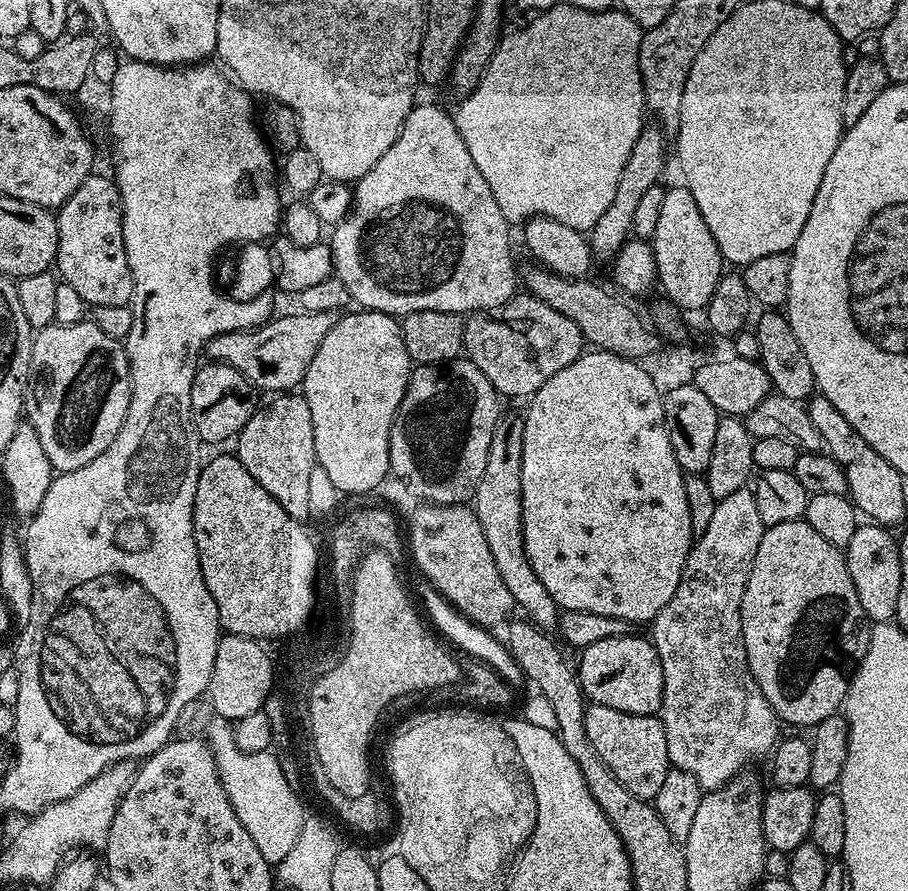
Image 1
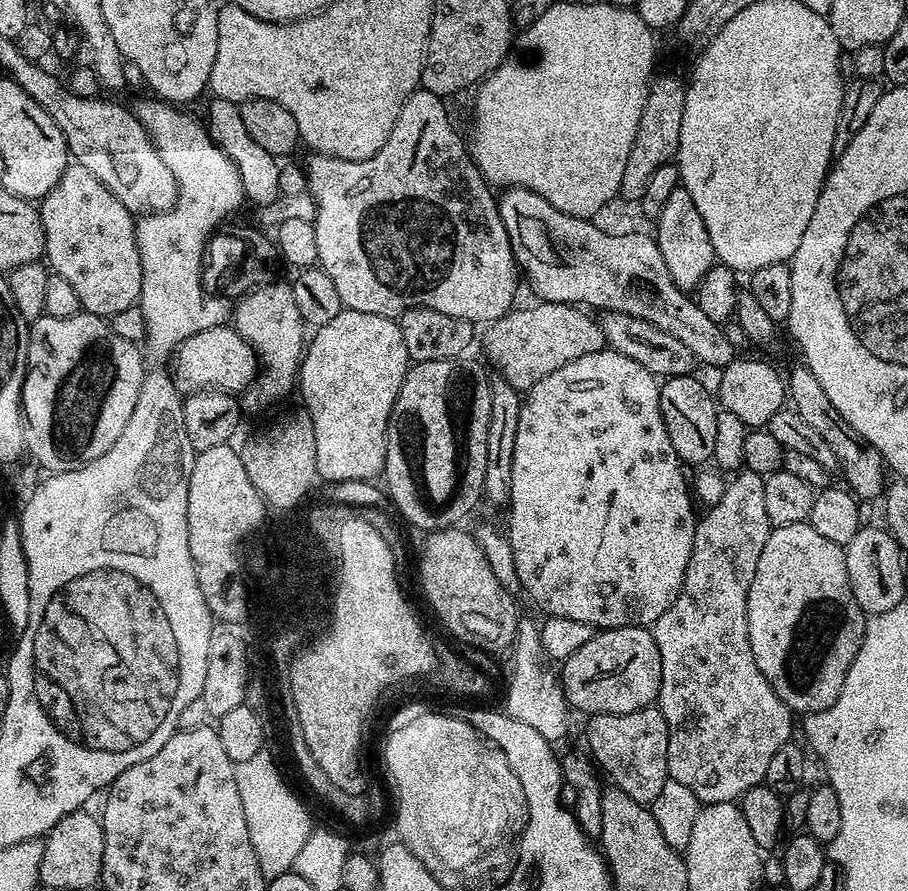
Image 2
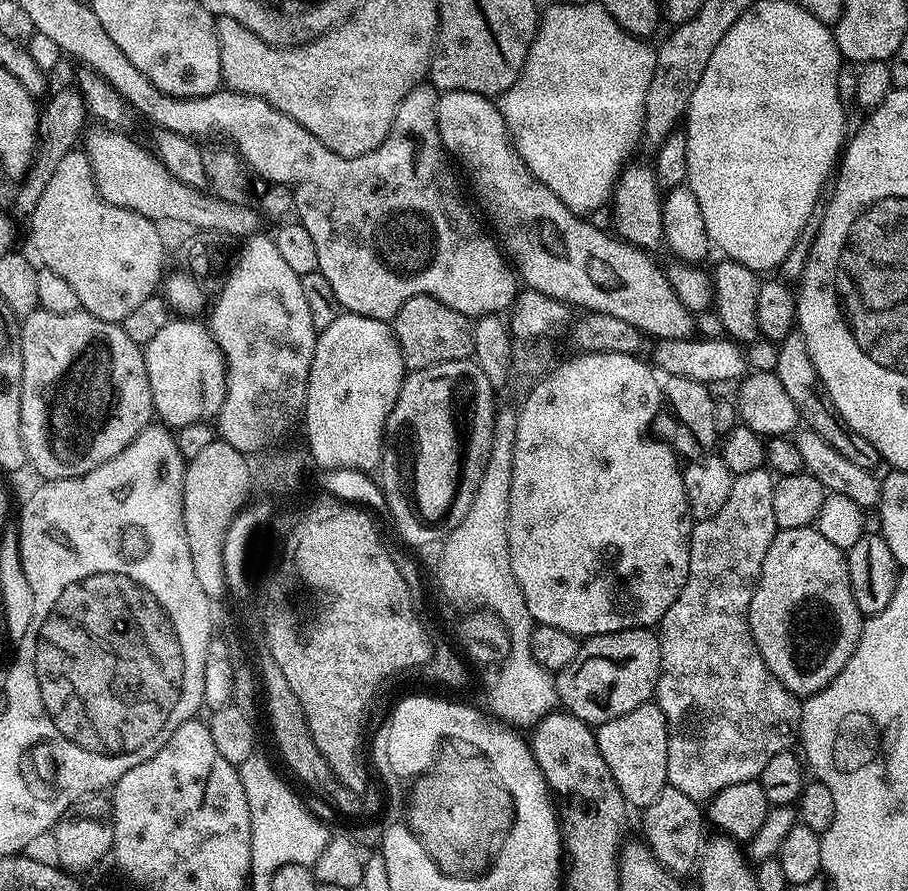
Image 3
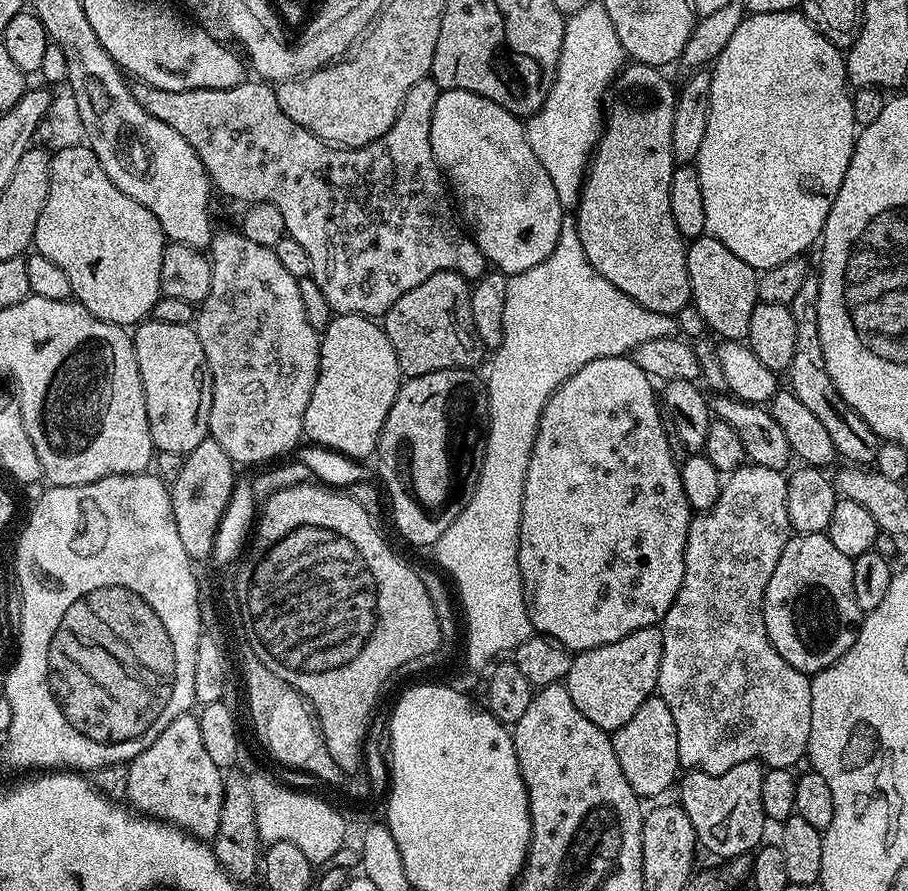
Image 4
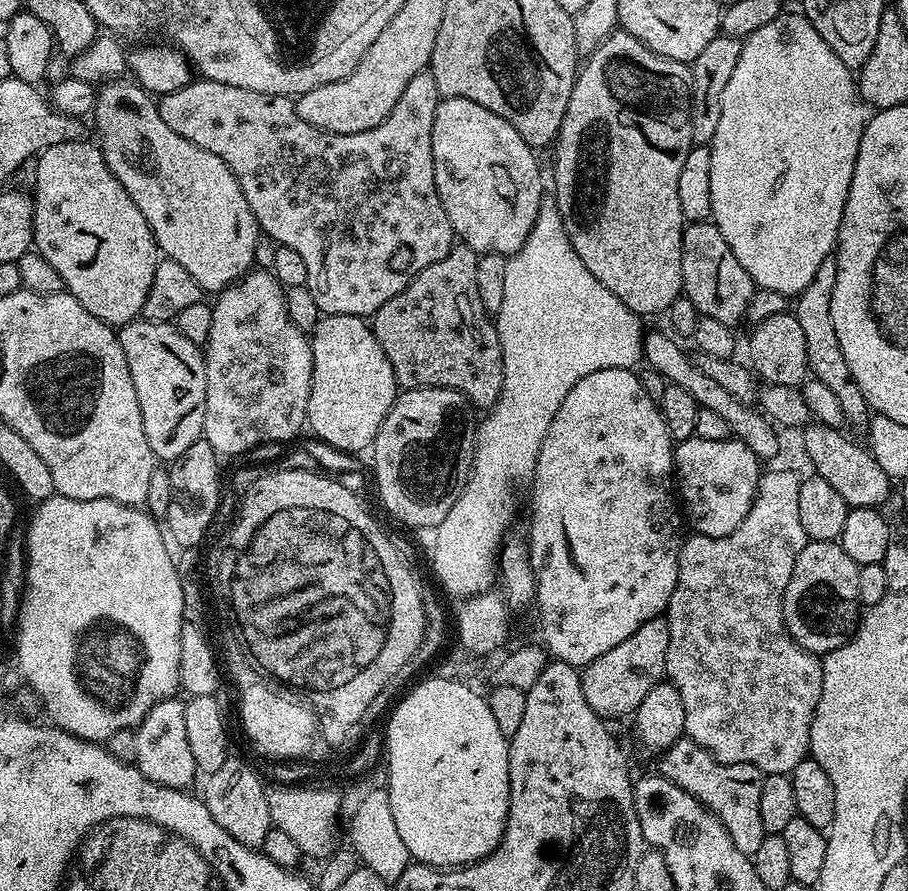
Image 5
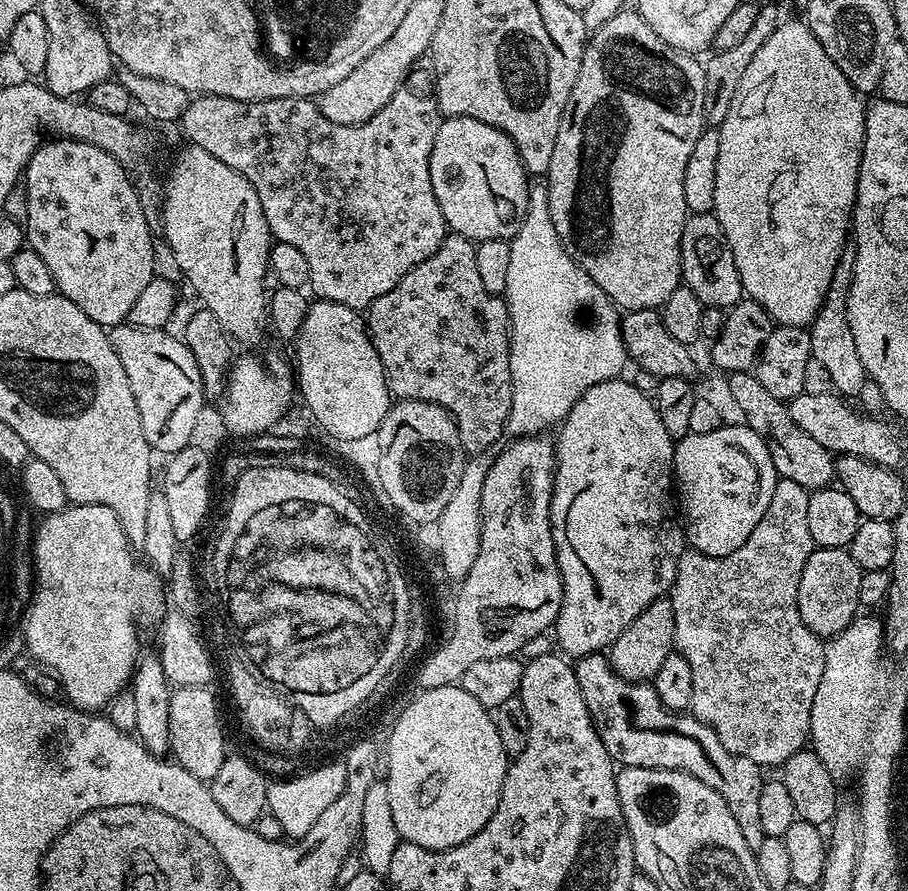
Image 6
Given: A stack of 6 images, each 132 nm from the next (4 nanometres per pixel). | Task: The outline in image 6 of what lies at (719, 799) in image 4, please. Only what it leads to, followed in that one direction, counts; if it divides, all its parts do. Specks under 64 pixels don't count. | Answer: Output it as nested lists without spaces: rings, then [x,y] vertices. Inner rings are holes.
[[[607,655],[581,656],[574,667],[578,686],[582,686],[582,698],[586,698],[586,710],[590,710],[592,725],[613,761],[629,768],[665,768],[689,772],[710,786],[710,790],[718,790],[718,794],[722,794],[748,845],[753,850],[762,846],[765,835],[758,797],[762,794],[765,777],[760,776],[761,765],[750,762],[750,758],[730,754],[730,750],[718,742],[718,734],[714,734],[710,726],[695,716],[677,714],[662,706],[651,683],[633,682],[619,676],[612,669]]]

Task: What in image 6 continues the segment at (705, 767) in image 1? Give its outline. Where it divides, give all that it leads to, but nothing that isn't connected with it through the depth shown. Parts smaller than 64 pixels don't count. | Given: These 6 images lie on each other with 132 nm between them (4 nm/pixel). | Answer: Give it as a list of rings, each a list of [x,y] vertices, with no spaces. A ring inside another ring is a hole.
[[[777,479],[774,498],[770,498],[770,506],[766,506],[766,514],[762,514],[762,522],[754,526],[754,534],[750,534],[750,538],[746,538],[746,542],[738,546],[738,550],[725,556],[707,556],[695,550],[684,551],[678,562],[676,583],[672,585],[670,593],[674,606],[674,634],[676,635],[674,648],[679,655],[686,658],[686,662],[690,662],[690,675],[694,678],[691,715],[706,726],[710,726],[714,734],[718,734],[718,742],[722,742],[722,746],[726,746],[730,754],[750,758],[750,762],[761,766],[767,766],[767,764],[783,766],[795,752],[801,751],[809,743],[810,706],[814,706],[814,694],[818,690],[818,682],[822,682],[825,641],[814,635],[802,622],[802,614],[798,614],[798,578],[802,578],[802,566],[806,566],[806,558],[810,558],[814,547],[810,538],[809,495],[809,489],[798,486],[798,482]]]

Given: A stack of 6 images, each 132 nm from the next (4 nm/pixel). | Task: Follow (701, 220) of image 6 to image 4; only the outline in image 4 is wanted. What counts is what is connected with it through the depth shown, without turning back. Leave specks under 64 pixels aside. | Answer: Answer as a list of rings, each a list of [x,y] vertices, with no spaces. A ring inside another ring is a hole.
[[[710,235],[697,236],[687,245],[688,273],[692,287],[691,303],[696,305],[709,329],[717,332],[724,342],[740,342],[750,330],[750,314],[758,303],[756,295],[757,269],[750,267],[734,250],[726,250],[718,238]]]

